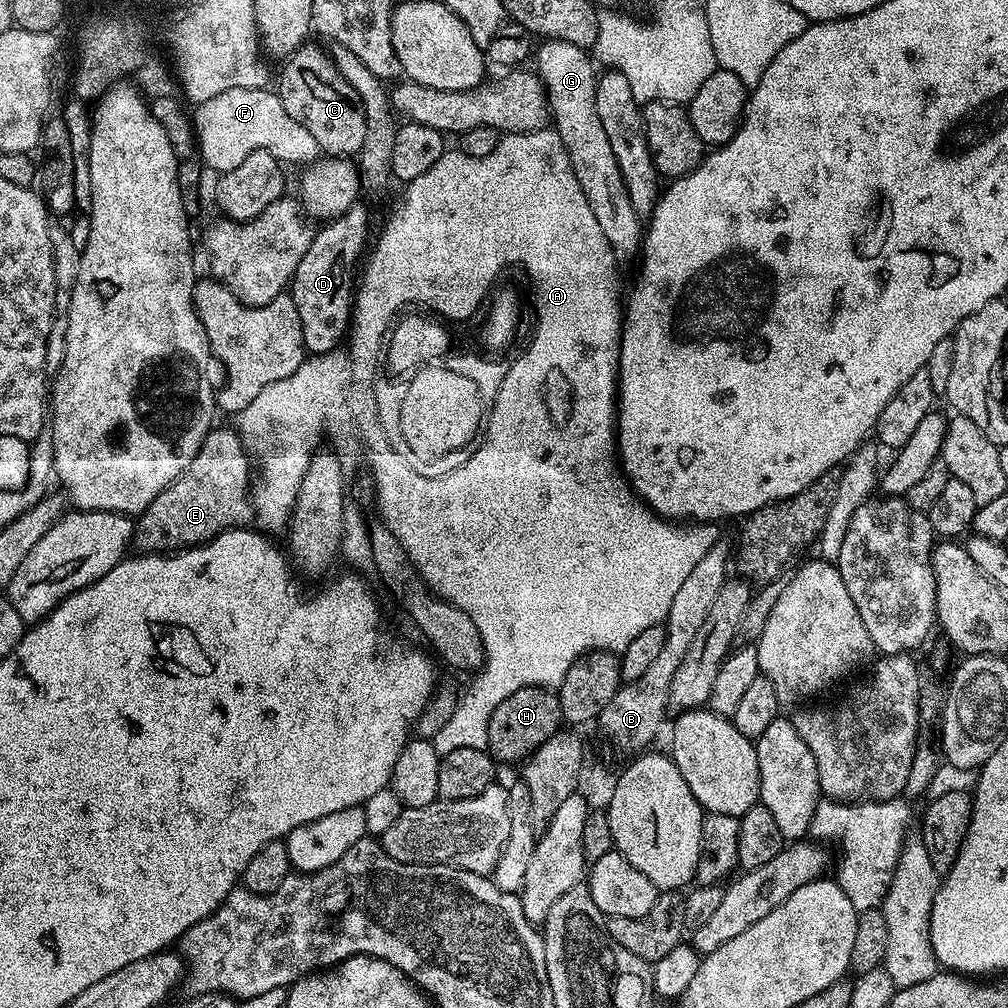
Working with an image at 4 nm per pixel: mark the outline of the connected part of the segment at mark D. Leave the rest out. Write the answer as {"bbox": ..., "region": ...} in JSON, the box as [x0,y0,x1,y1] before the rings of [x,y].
{"bbox":[290,202,370,356],"region":[[[363,202],[351,204],[343,214],[327,221],[321,228],[324,229],[321,232],[319,229],[313,235],[310,250],[306,250],[302,262],[298,262],[298,270],[290,285],[290,295],[294,306],[298,306],[298,318],[302,321],[302,338],[305,349],[317,356],[337,351],[349,329],[354,303],[354,281],[358,276],[358,265],[370,244],[370,236],[368,240],[368,208]]]}

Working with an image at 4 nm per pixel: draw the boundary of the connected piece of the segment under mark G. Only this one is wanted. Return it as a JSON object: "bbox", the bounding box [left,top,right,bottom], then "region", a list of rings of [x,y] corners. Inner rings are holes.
{"bbox":[534,39,645,258],"region":[[[545,39],[541,44],[544,45],[541,48],[539,45],[534,52],[534,71],[544,83],[550,120],[562,138],[562,146],[566,146],[574,178],[578,178],[578,186],[582,186],[582,194],[586,194],[586,202],[590,202],[590,210],[594,210],[594,218],[598,218],[598,226],[602,226],[612,253],[617,258],[639,257],[645,229],[642,217],[630,206],[630,194],[622,170],[618,170],[618,158],[614,158],[614,150],[610,150],[610,138],[606,138],[606,130],[602,130],[596,113],[597,65],[593,57],[585,49],[574,46],[574,42]]]}

